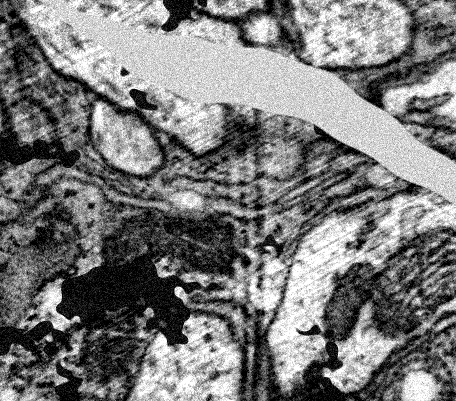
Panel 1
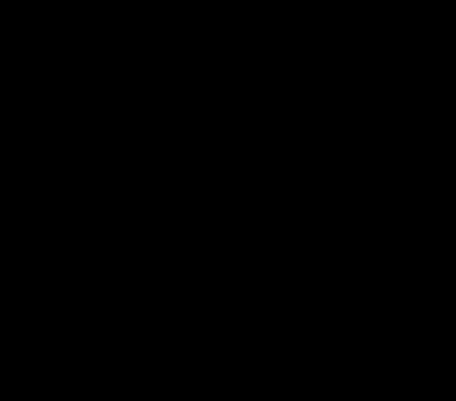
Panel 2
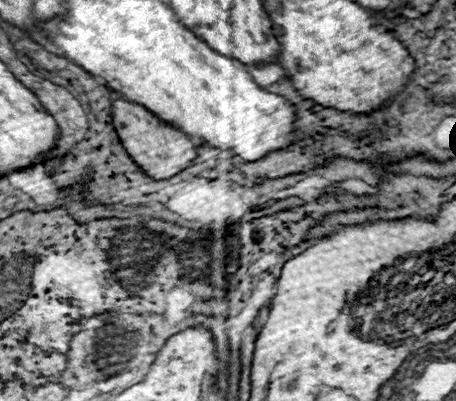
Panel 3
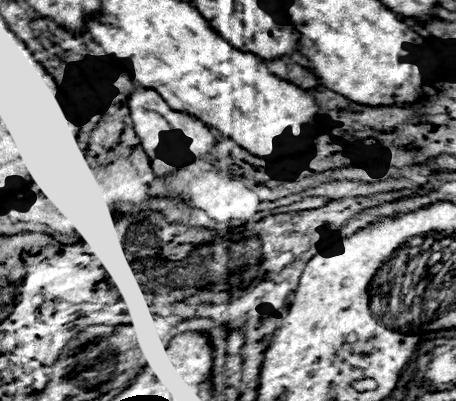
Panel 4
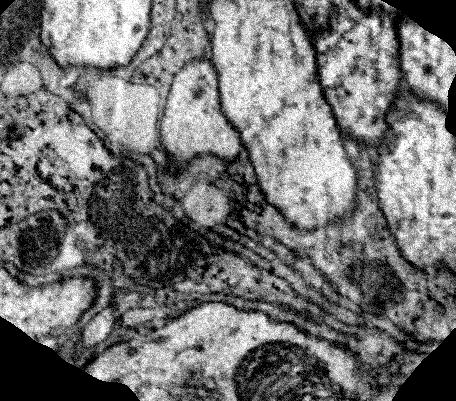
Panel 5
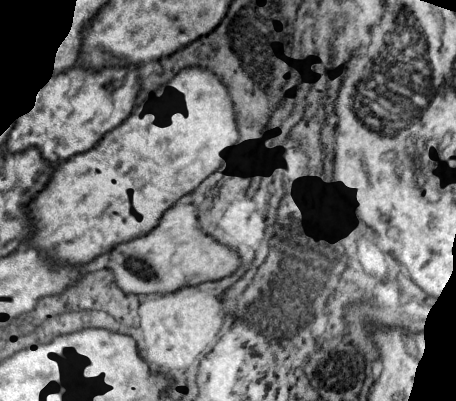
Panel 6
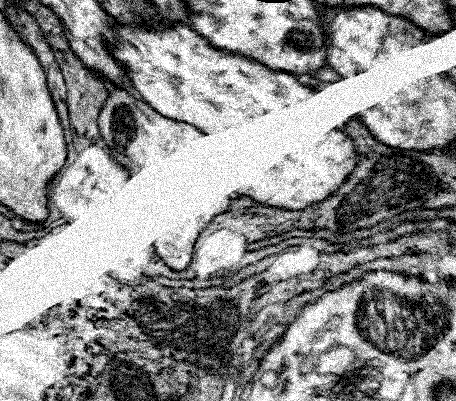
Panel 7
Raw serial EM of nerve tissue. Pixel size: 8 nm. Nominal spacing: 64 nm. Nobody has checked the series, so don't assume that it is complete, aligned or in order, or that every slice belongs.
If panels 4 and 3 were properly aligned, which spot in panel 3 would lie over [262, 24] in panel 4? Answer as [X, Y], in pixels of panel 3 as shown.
[253, 37]

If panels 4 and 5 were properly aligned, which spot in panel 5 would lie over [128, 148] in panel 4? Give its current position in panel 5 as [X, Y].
[158, 93]

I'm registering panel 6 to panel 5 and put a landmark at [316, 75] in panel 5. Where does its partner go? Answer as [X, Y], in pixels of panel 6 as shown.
[81, 156]

